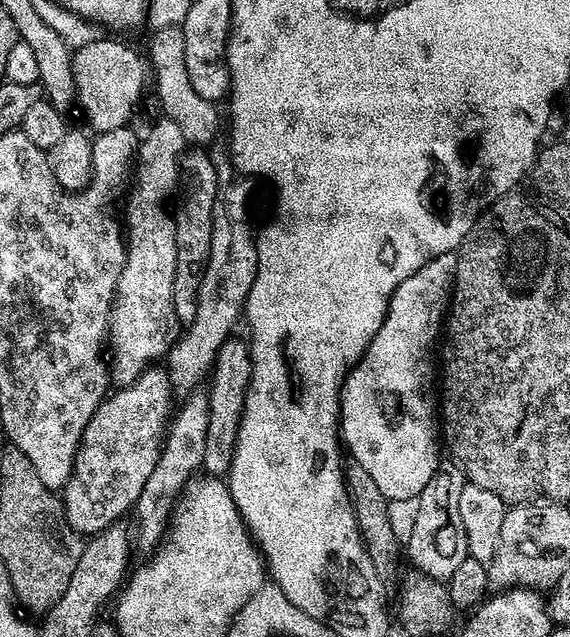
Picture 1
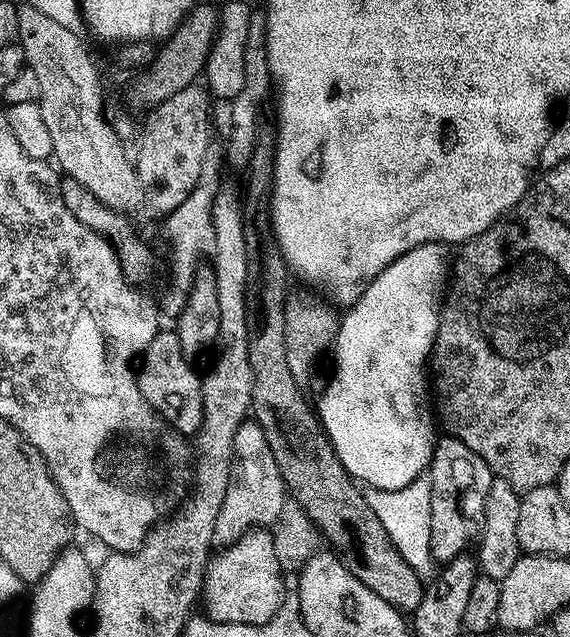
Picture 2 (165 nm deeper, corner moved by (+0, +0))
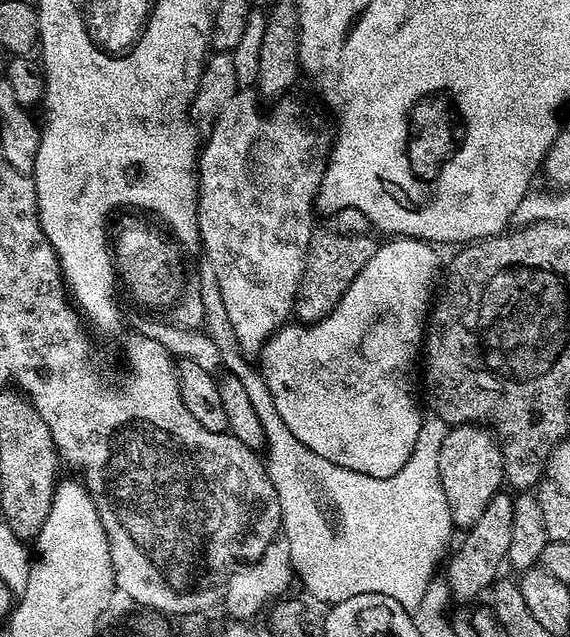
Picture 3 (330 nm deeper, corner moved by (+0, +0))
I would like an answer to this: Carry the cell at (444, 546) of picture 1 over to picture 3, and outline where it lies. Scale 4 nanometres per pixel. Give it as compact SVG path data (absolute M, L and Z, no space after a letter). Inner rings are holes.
M471 422L449 427L446 442L442 442L442 454L438 454L438 474L453 525L460 530L472 528L482 518L482 510L490 506L490 498L505 483L504 463L495 436L487 427Z

